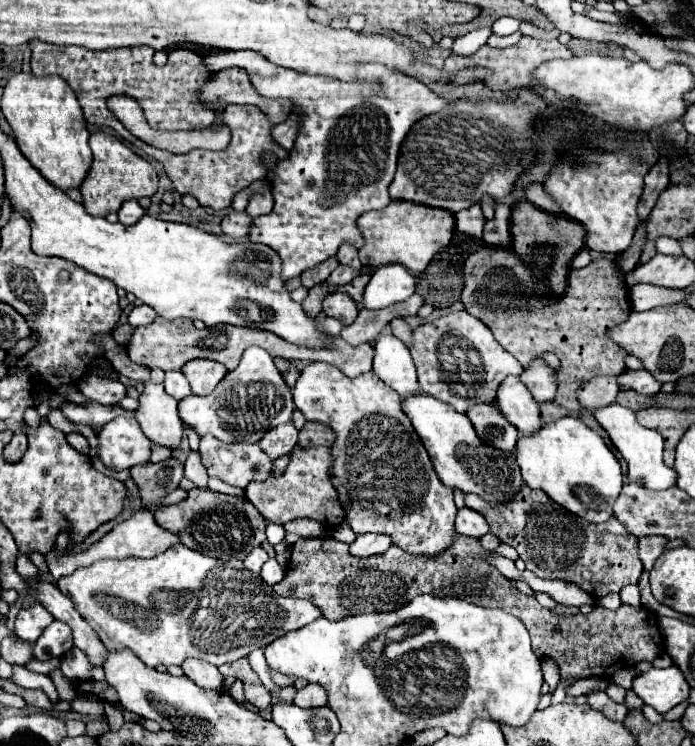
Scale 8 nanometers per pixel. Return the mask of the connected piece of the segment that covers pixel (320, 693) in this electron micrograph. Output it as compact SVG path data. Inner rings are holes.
M306 685L302 691L296 693L294 697L294 705L302 707L302 709L312 709L312 707L326 707L326 693L320 685Z

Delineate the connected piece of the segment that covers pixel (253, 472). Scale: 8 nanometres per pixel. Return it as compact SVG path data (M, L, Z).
M212 435L200 439L202 465L210 477L228 485L246 487L250 481L264 481L270 477L272 459L258 443L222 443Z

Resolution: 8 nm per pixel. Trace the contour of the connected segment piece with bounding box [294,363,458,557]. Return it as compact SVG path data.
M310 363L302 369L296 381L294 403L304 413L306 421L324 423L336 433L336 441L330 447L332 485L338 491L338 499L346 511L346 523L354 533L384 533L402 551L424 557L436 557L452 545L458 535L454 529L458 509L452 499L452 489L446 489L436 477L420 437L402 413L402 397L398 397L390 385L384 385L384 381L380 381L380 377L372 371L350 379L328 363Z

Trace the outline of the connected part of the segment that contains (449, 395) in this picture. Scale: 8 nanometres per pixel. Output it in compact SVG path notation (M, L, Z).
M466 311L450 313L414 329L410 353L418 369L422 391L448 403L458 413L466 413L478 403L492 403L504 377L524 371L524 367L494 339L492 331Z

